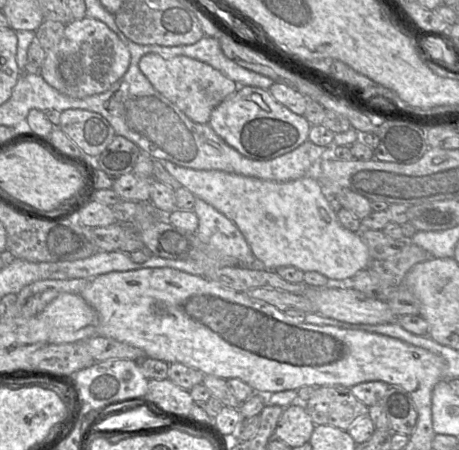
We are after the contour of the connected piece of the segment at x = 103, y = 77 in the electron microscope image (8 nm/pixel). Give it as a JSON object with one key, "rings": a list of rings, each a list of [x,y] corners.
{"rings":[[[84,17],[66,25],[59,43],[47,50],[39,74],[60,93],[82,99],[107,91],[126,73],[130,60],[129,49],[116,33],[102,21]]]}

